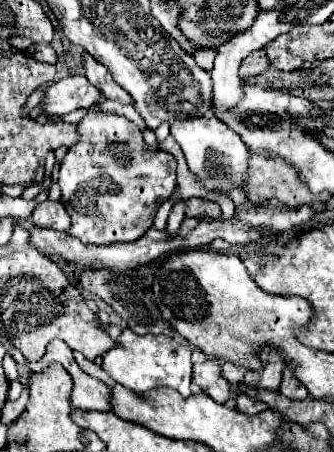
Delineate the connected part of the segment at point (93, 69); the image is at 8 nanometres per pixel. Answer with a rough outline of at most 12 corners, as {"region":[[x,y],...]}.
{"region":[[84,55],[86,77],[106,99],[132,105],[124,89],[94,57]]}

